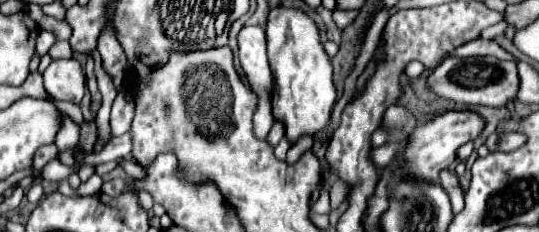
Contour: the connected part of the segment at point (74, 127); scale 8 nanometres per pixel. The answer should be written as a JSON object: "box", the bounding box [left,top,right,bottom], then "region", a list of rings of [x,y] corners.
{"box":[55,111,79,151],"region":[[[59,111],[59,117],[61,117],[61,125],[59,125],[59,131],[55,135],[55,147],[59,151],[67,151],[67,149],[73,149],[77,139],[79,139],[79,125],[73,123],[69,119],[69,115],[65,115],[61,111]]]}

